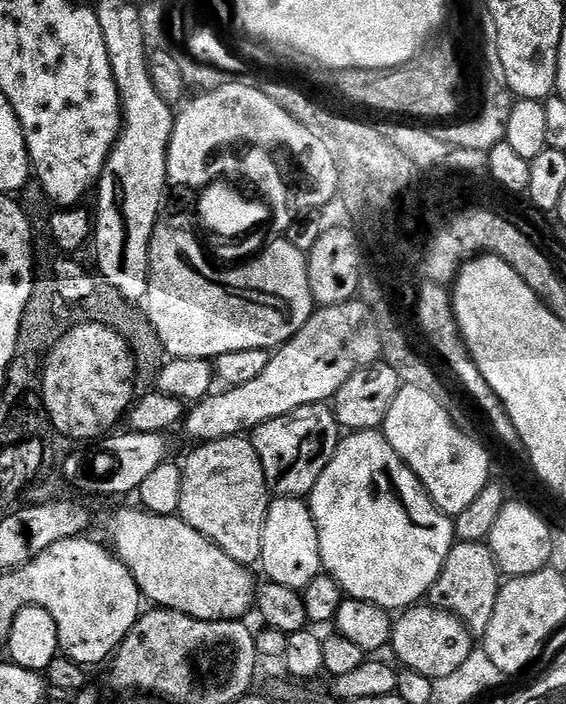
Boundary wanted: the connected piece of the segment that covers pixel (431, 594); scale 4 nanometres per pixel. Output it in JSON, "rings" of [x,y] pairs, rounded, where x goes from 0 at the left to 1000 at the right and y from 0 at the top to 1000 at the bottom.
{"rings":[[[806,770],[800,771],[767,832],[756,839],[754,851],[761,862],[809,876],[829,898],[852,901],[866,889],[866,878],[873,878],[873,855],[880,855],[885,831],[887,814],[860,771]]]}

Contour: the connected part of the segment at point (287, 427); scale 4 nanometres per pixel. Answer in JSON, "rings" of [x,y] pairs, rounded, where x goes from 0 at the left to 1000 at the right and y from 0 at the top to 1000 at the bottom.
{"rings":[[[578,572],[549,574],[527,577],[527,582],[512,582],[512,588],[477,594],[477,599],[463,599],[443,615],[442,624],[463,656],[475,700],[482,706],[544,707],[562,679],[569,679],[569,668],[576,668],[583,651],[590,651],[604,624],[604,609]]]}

